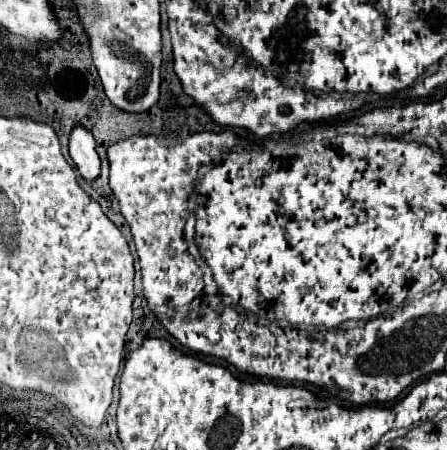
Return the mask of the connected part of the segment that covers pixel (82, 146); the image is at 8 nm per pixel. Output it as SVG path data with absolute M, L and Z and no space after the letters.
M76 126L70 134L68 150L80 176L88 182L94 182L100 176L100 158L96 154L92 132L88 132L84 126Z

